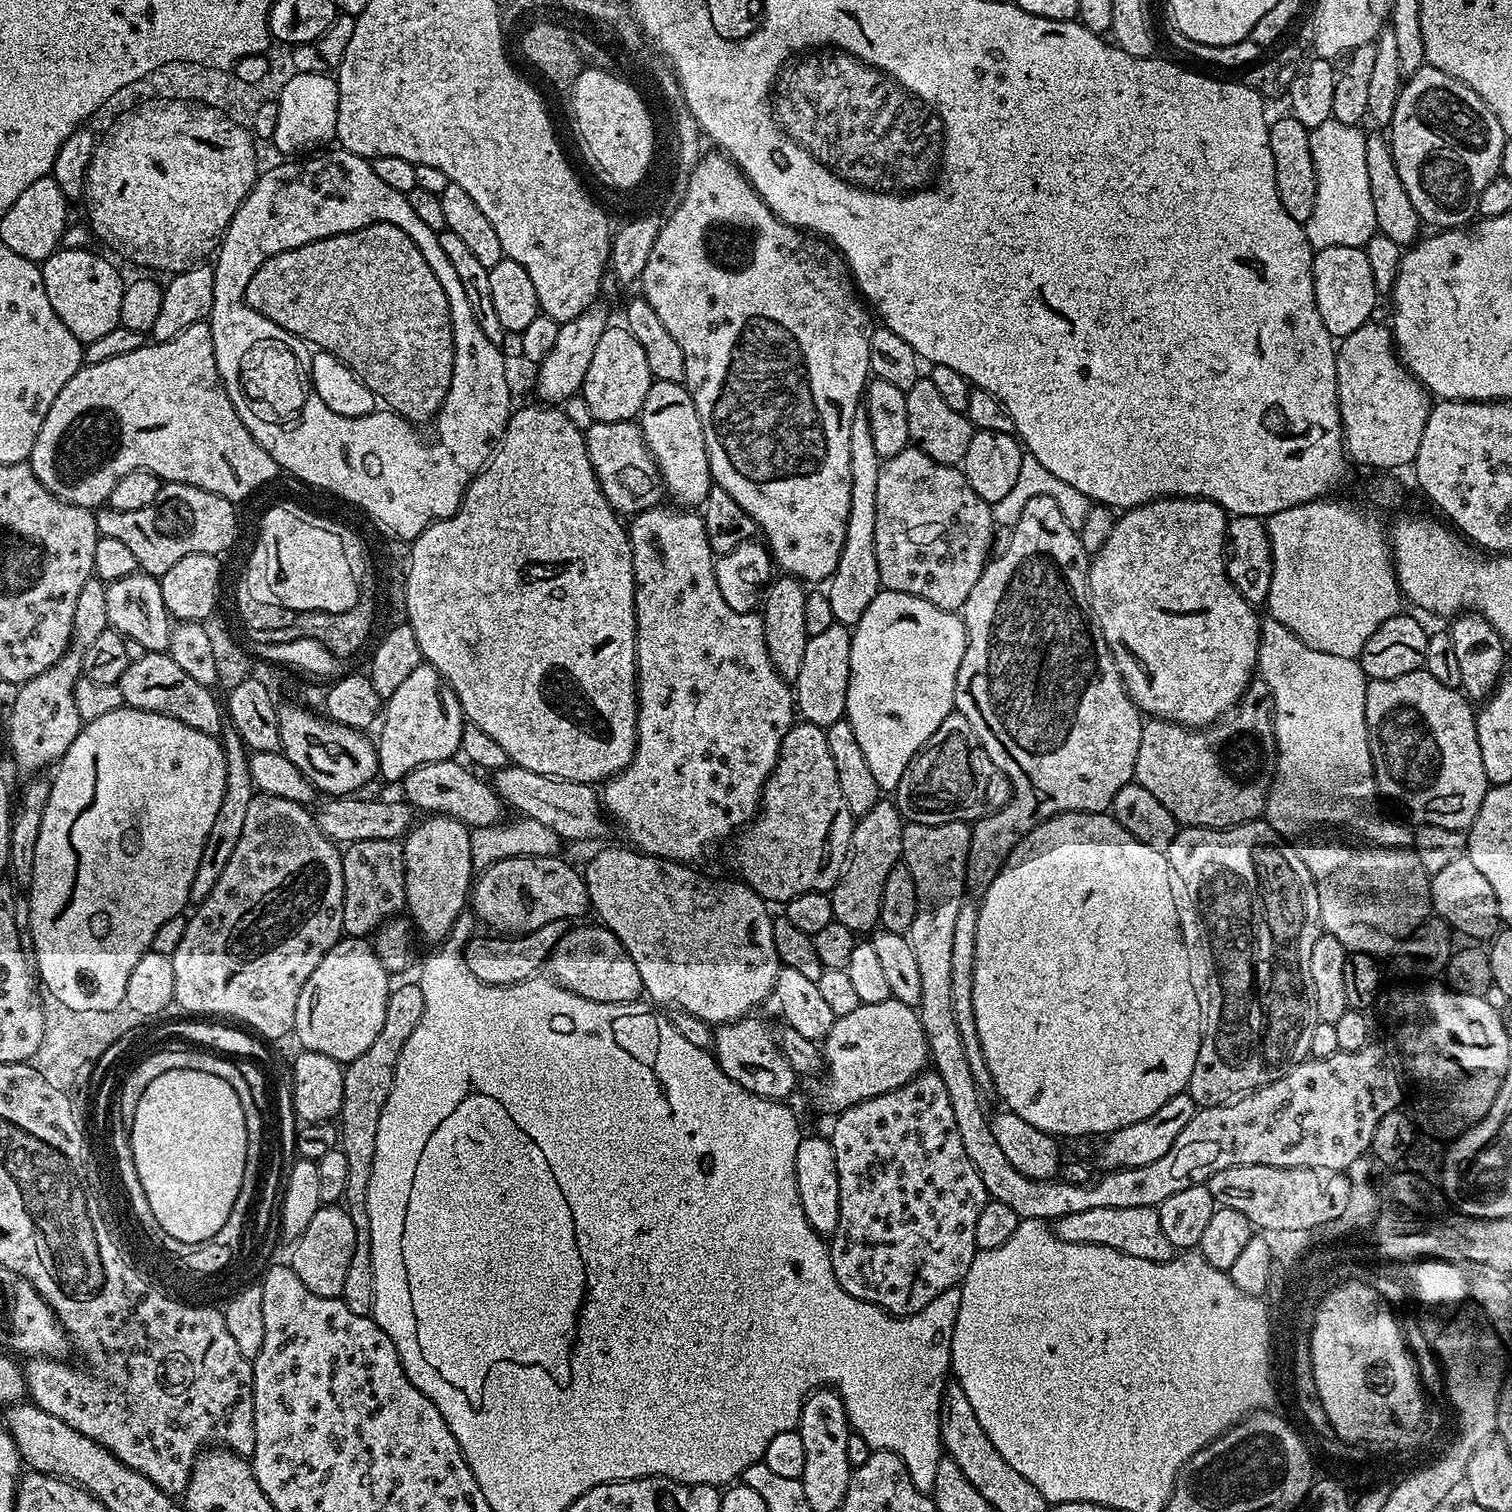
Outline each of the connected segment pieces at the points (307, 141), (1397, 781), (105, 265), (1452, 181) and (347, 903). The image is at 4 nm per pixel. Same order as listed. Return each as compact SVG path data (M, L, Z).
M295 73L276 98L278 118L272 144L284 154L298 156L335 139L338 92L335 77L327 73Z
M1423 670L1402 674L1399 678L1369 680L1366 690L1366 730L1379 795L1401 804L1416 819L1417 825L1461 830L1472 827L1490 785L1482 766L1482 749L1478 746L1476 712L1460 688L1442 686L1438 678Z
M87 247L82 248L60 248L52 253L47 260L40 264L40 273L42 274L42 282L46 286L46 298L50 298L50 306L54 306L54 314L58 314L58 318L62 318L62 326L66 326L66 330L70 330L70 334L74 334L74 338L80 340L81 345L94 342L98 338L103 338L105 334L110 334L110 330L120 327L120 311L122 310L122 294L126 283L125 277L120 277L120 272L107 260L104 256L95 256L94 253L88 252Z
M1425 63L1424 67L1403 81L1390 131L1394 166L1398 166L1402 186L1406 186L1406 194L1410 194L1410 202L1414 202L1414 210L1418 210L1421 221L1425 225L1433 224L1436 230L1462 228L1473 223L1482 190L1486 190L1487 184L1500 175L1506 139L1488 103L1458 78Z
M366 838L362 842L347 845L342 852L342 922L344 936L368 938L389 920L399 917L406 908L406 874L404 873L404 845L400 840Z

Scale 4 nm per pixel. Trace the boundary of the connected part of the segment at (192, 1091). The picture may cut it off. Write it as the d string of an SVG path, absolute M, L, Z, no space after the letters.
M189 1068L174 1069L162 1074L150 1082L133 1108L130 1115L130 1135L137 1176L141 1180L142 1190L145 1191L146 1200L156 1220L156 1227L161 1233L182 1243L204 1243L208 1238L213 1238L222 1226L229 1226L234 1216L232 1213L234 1202L238 1198L238 1190L242 1190L242 1178L246 1170L246 1117L242 1115L238 1094L234 1094L233 1088L228 1083L222 1082L222 1078L214 1074L202 1074L202 1070Z

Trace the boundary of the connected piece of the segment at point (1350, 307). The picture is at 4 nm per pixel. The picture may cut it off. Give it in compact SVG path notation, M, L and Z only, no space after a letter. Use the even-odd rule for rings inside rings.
M1330 246L1317 249L1312 259L1315 304L1322 324L1333 339L1341 340L1360 329L1371 316L1380 294L1374 286L1370 260L1363 248Z

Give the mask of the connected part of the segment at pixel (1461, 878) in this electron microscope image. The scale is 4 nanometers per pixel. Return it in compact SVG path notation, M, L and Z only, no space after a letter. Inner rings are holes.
M1468 855L1450 862L1437 872L1431 873L1428 886L1430 908L1439 919L1443 920L1453 933L1469 936L1472 942L1488 942L1500 931L1502 921L1498 910L1498 898L1494 898L1494 889L1490 882L1478 870Z

